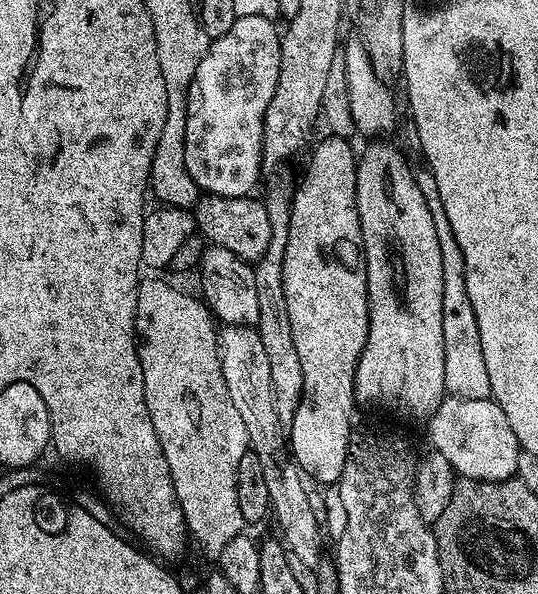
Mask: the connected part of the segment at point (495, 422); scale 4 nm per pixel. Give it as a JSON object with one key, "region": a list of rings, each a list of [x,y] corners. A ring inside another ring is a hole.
{"region":[[[449,395],[442,399],[427,420],[432,448],[447,458],[462,478],[493,482],[512,478],[517,471],[520,447],[515,431],[507,422],[507,413],[492,397],[464,399]]]}

